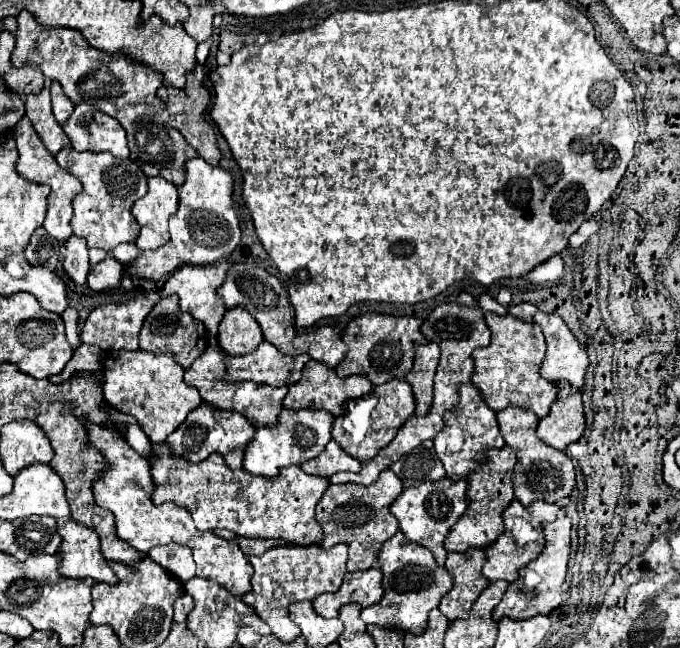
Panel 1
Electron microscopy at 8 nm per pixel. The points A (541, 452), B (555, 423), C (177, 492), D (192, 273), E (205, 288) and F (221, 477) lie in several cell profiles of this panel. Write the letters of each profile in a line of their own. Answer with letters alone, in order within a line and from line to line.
A
B
C F
D E

